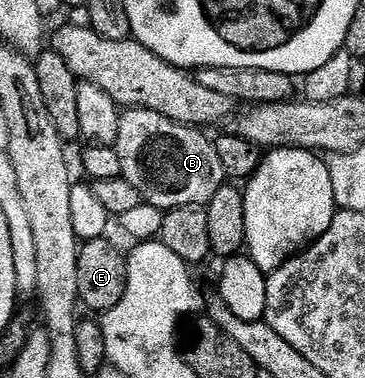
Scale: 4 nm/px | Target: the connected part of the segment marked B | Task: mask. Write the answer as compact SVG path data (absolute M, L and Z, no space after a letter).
M126 108L122 111L121 121L119 122L119 138L115 145L119 154L119 162L121 163L121 175L127 182L131 182L131 186L135 188L141 195L142 201L156 208L168 210L170 208L200 208L211 202L211 198L215 198L215 190L219 190L227 183L227 177L223 170L223 162L219 162L219 154L215 154L215 146L210 137L205 137L206 133L200 128L194 128L187 124L176 124L173 120L163 118L163 114L155 114L155 110L147 110L146 108Z

